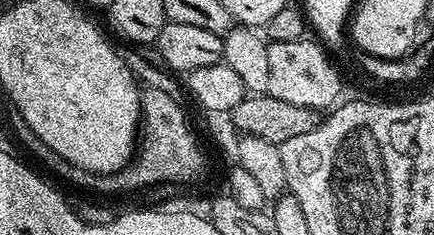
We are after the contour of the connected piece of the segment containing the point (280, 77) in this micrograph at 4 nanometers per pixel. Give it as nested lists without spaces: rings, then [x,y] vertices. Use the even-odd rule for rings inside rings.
[[[309,37],[295,41],[270,42],[267,49],[268,94],[279,97],[279,101],[303,105],[315,112],[321,108],[332,108],[341,98],[343,75],[340,70],[337,72],[333,68],[328,57],[330,58],[326,48]]]

